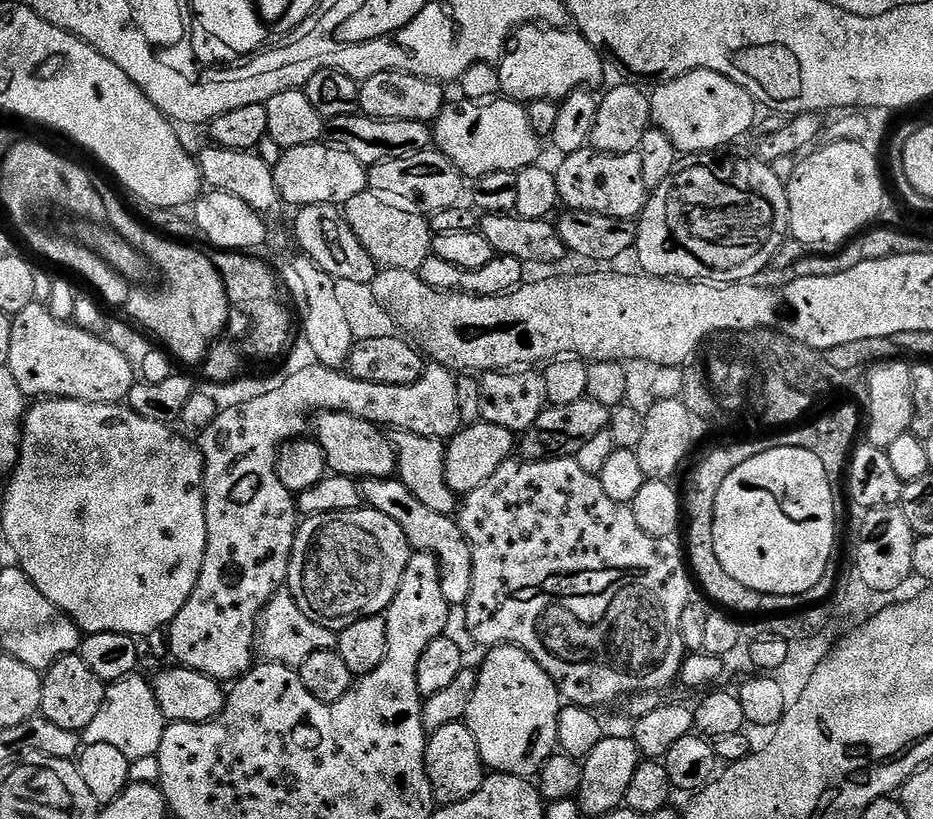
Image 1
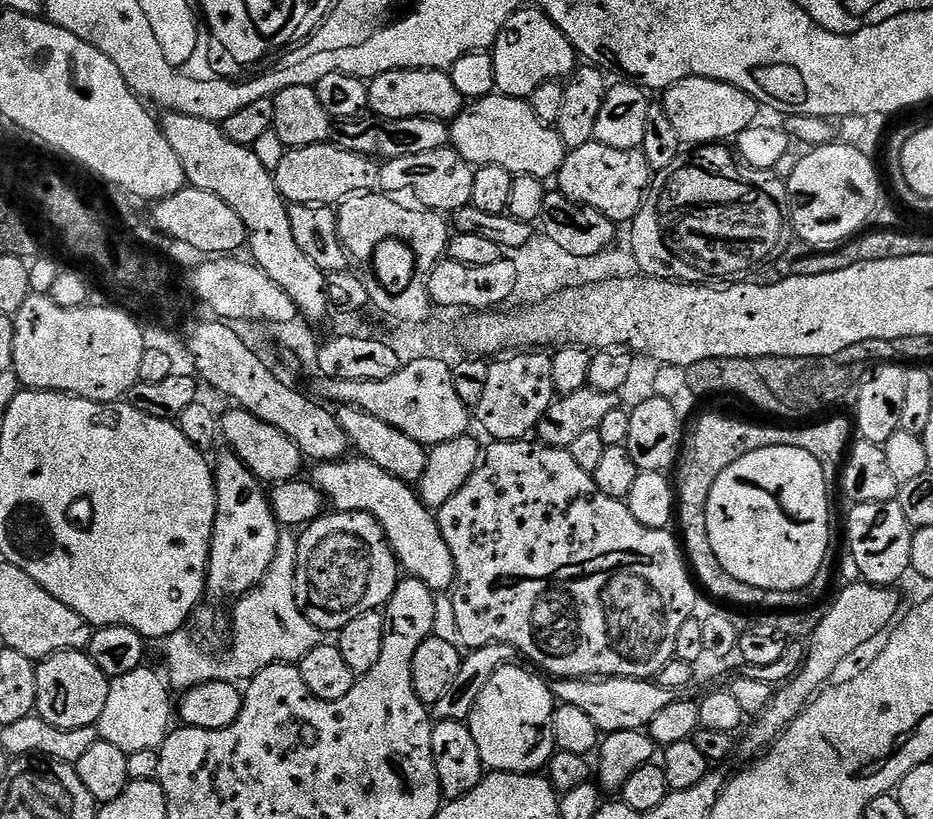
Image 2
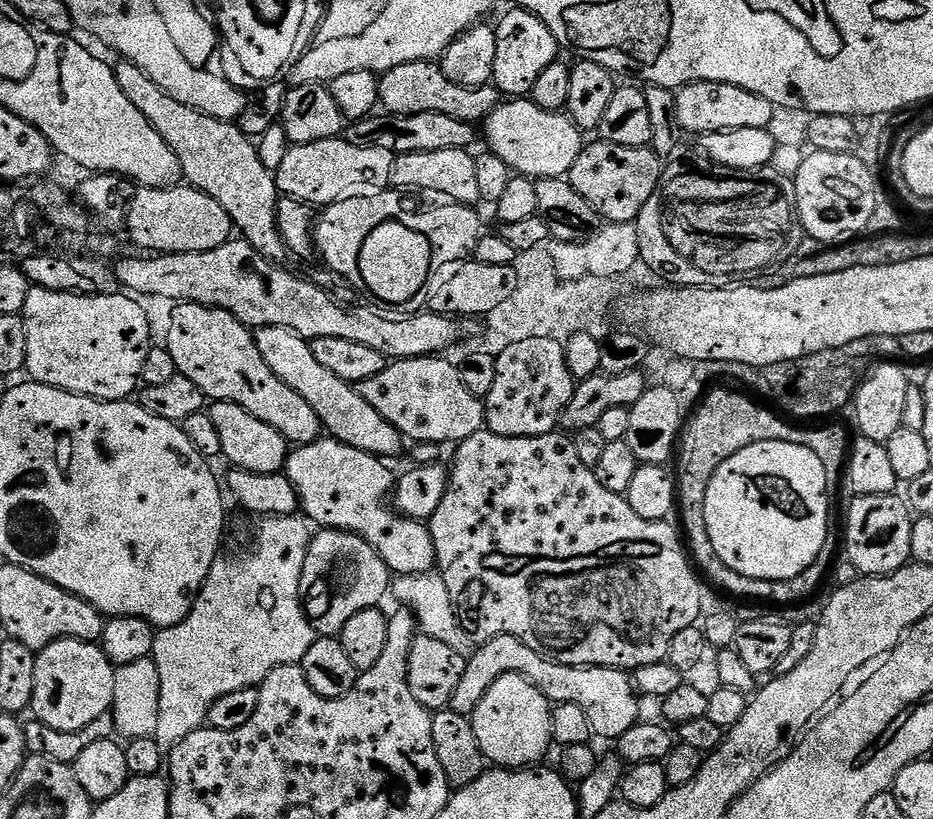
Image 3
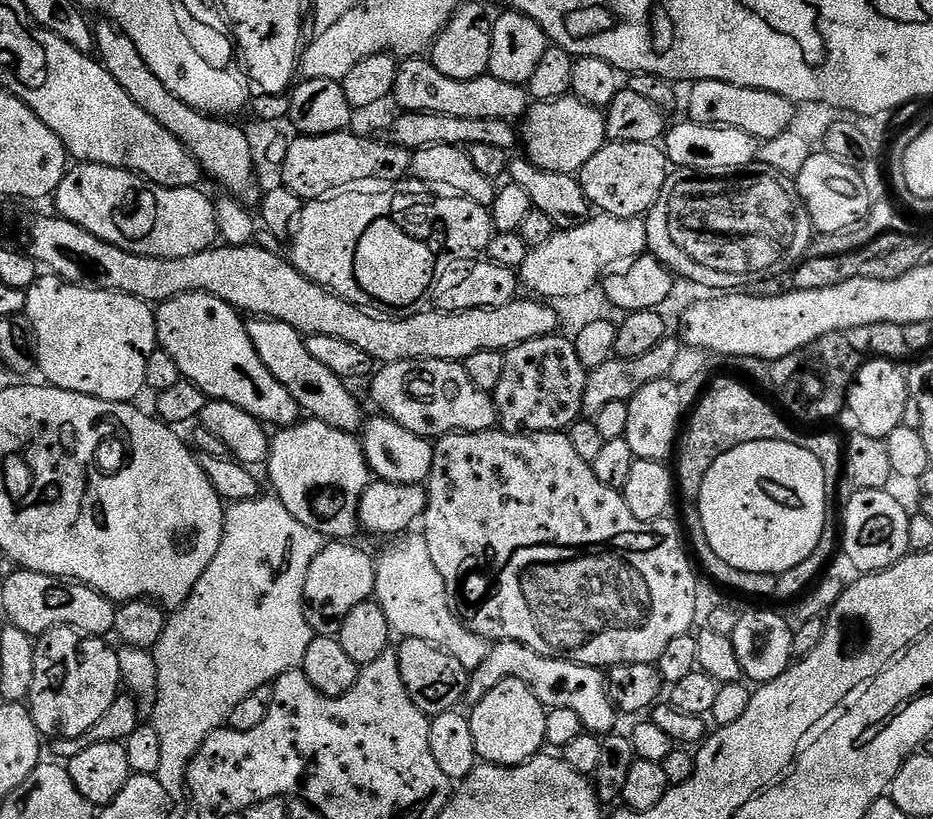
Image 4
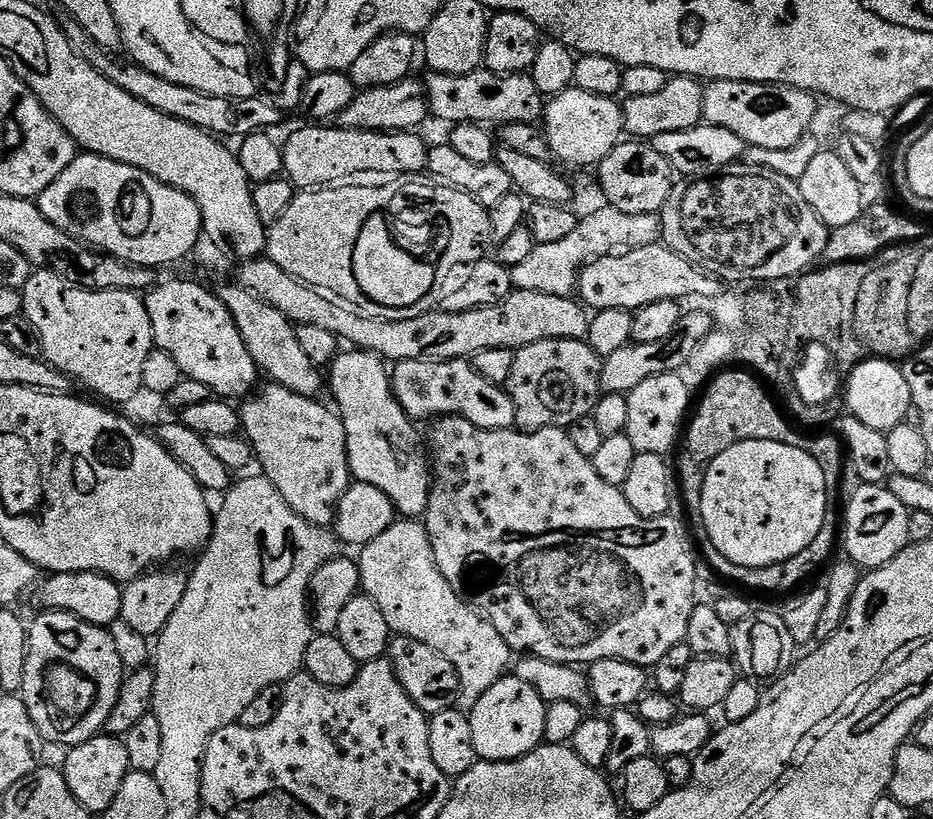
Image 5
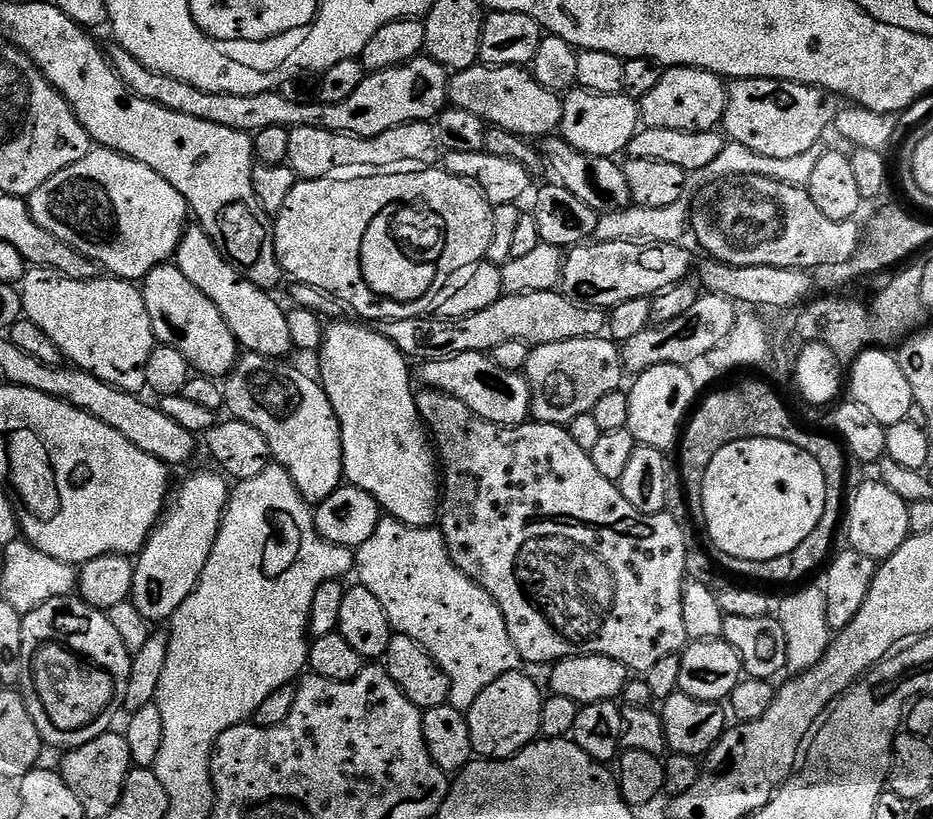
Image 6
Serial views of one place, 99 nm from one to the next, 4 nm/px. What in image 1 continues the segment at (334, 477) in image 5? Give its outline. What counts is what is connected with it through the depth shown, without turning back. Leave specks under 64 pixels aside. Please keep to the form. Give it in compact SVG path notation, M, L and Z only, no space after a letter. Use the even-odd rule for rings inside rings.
M398 478L387 480L366 480L360 484L363 503L369 508L386 514L386 518L394 518L406 534L408 543L417 552L428 552L440 563L442 578L442 594L446 594L446 602L450 606L462 606L468 601L470 594L470 578L472 577L472 559L468 540L460 532L459 523L452 516L443 516L427 506L422 506L410 490Z

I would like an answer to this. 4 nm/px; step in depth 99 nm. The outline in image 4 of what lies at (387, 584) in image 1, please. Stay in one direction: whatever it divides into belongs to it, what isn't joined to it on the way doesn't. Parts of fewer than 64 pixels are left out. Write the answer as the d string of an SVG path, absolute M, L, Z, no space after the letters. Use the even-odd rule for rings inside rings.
M328 542L310 562L304 583L306 622L318 636L336 636L354 606L369 603L376 590L376 562L352 542Z

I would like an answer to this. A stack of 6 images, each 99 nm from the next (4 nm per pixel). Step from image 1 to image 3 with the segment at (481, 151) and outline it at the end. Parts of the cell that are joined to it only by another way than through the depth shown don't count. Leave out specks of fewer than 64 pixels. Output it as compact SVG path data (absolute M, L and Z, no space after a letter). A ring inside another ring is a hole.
M531 98L505 99L482 121L482 136L488 139L487 151L502 158L513 173L535 181L567 177L586 143L580 128L567 114L542 110Z

